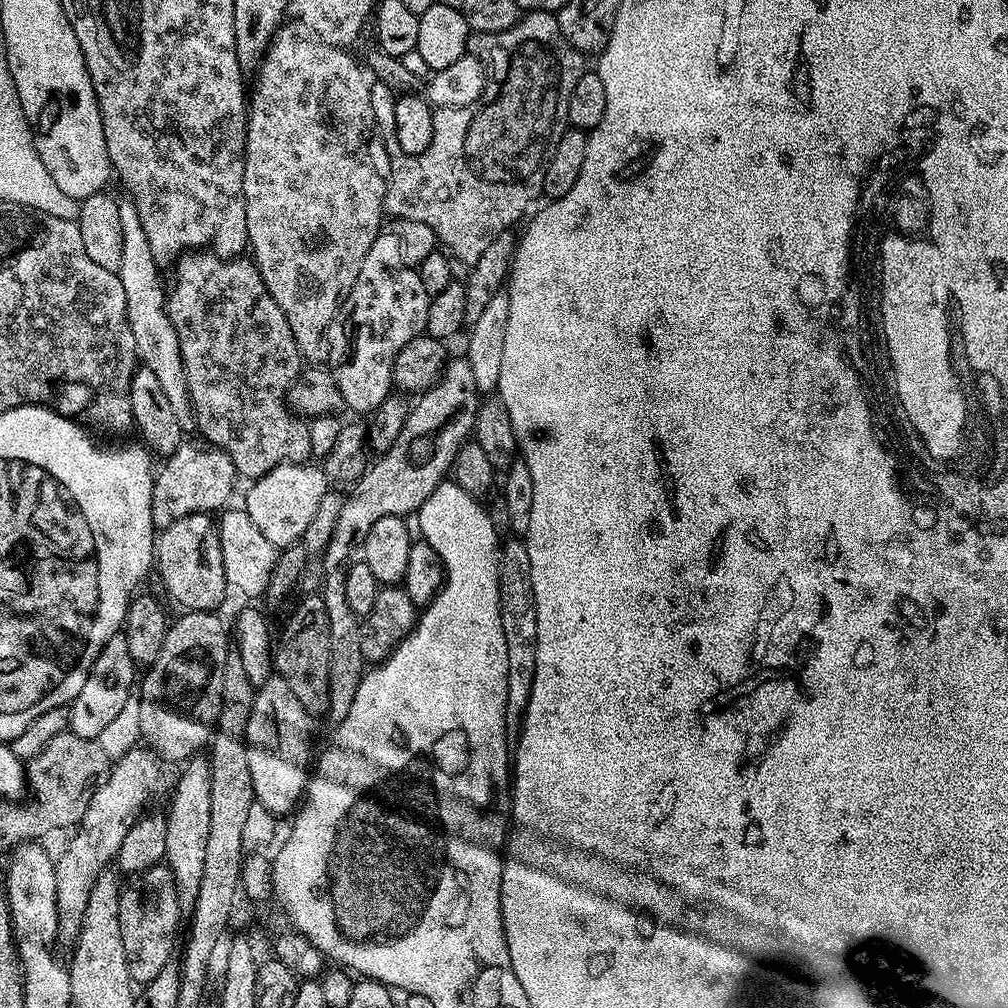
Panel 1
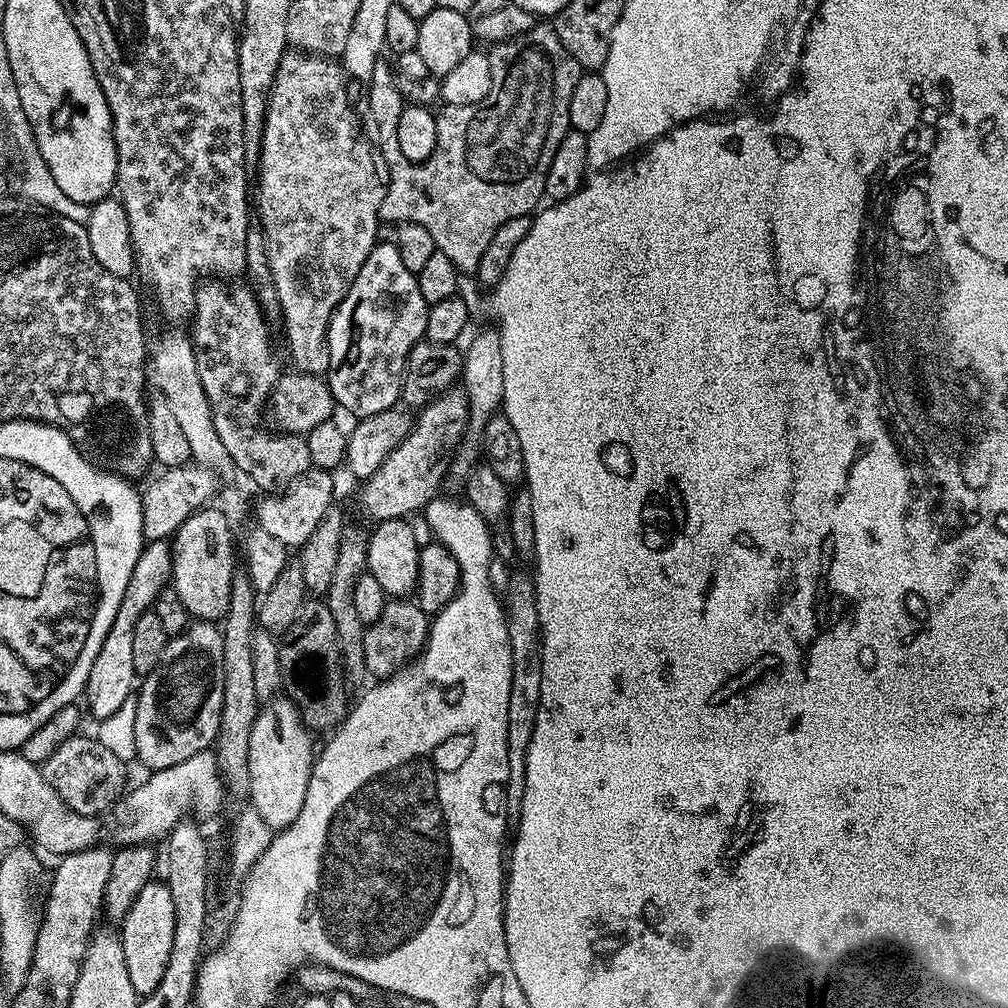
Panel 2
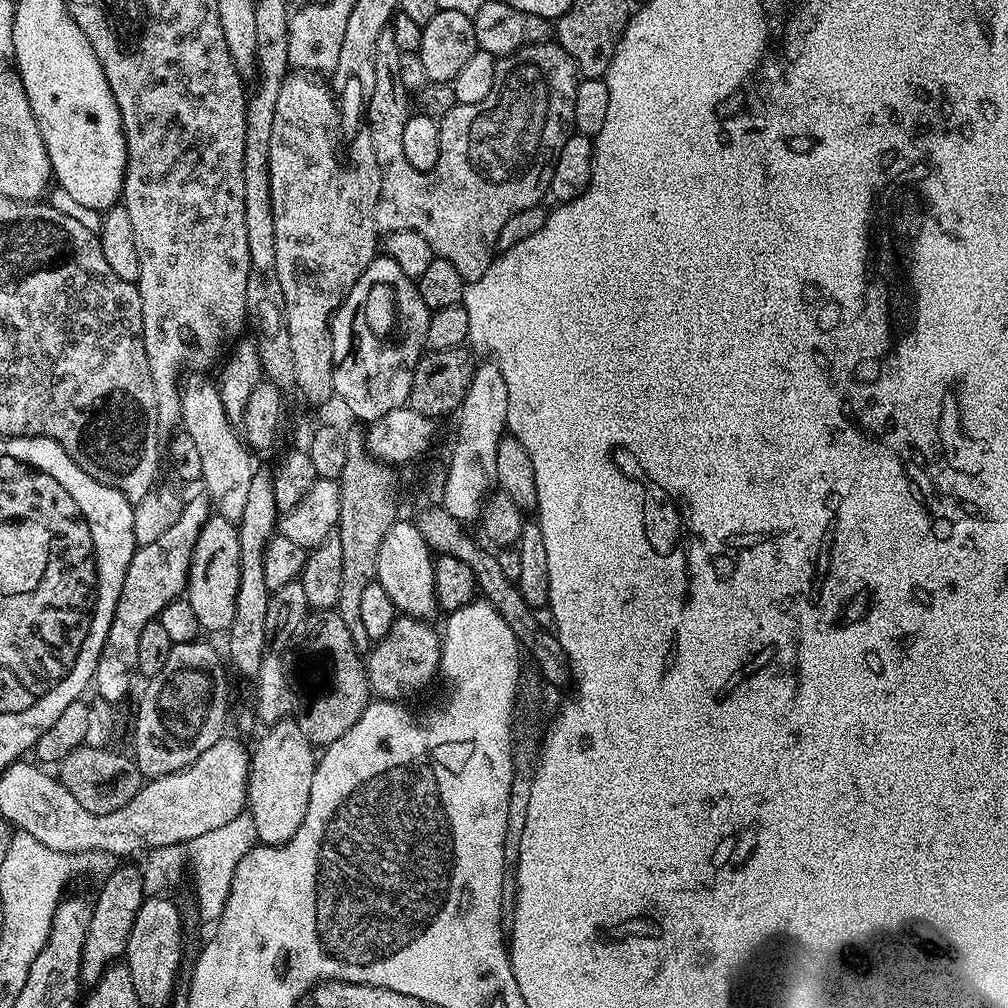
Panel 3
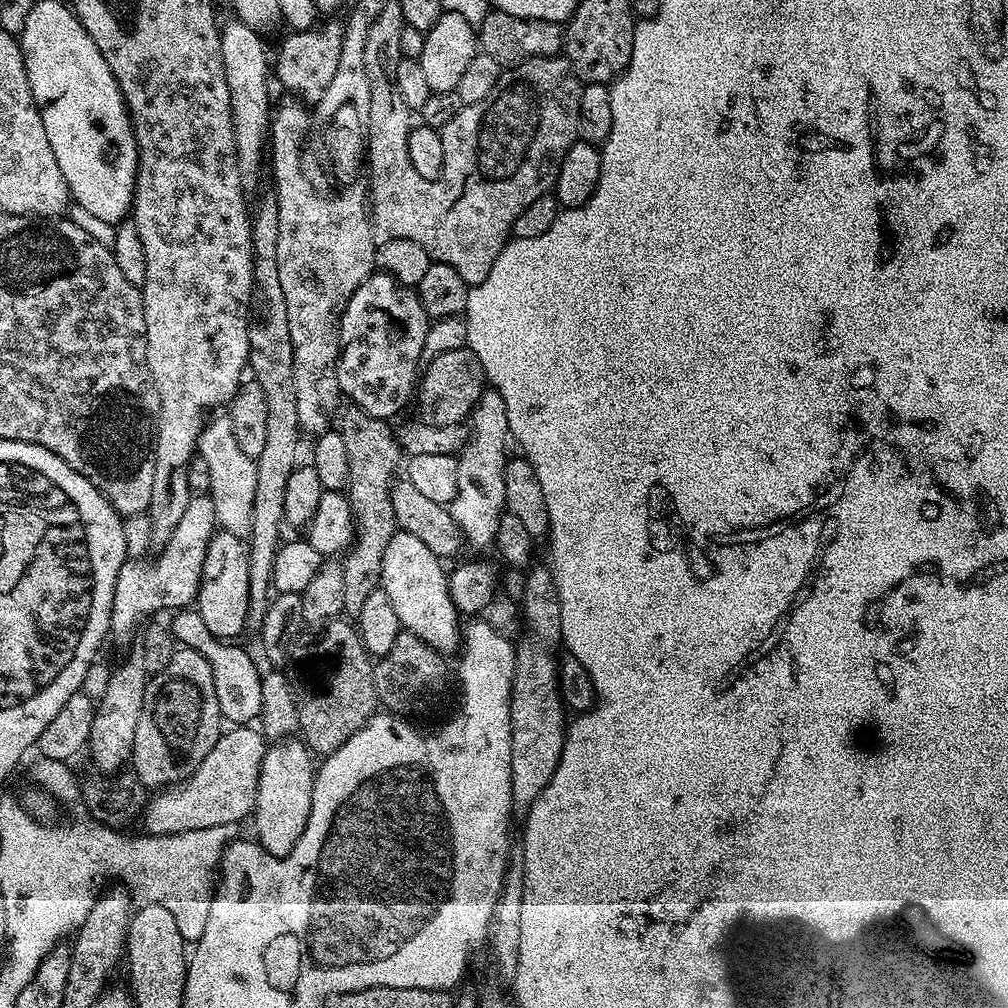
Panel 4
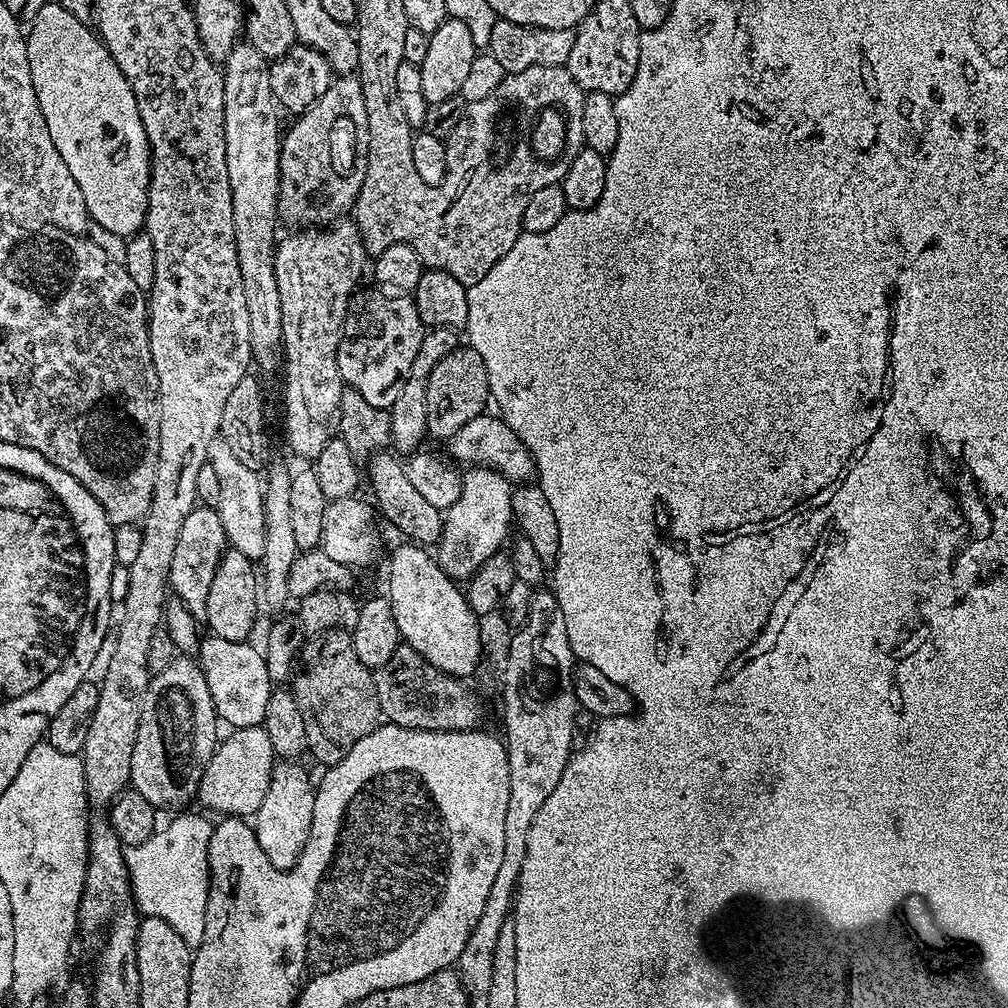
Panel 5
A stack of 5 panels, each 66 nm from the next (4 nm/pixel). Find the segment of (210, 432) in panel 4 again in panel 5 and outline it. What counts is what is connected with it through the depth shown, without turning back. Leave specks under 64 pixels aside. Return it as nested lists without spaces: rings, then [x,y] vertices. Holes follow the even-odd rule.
[[[216,442],[210,448],[210,463],[214,466],[214,474],[218,474],[218,502],[216,513],[222,518],[222,530],[226,536],[231,551],[246,554],[253,562],[260,562],[266,550],[266,515],[263,514],[264,484],[260,472],[250,470],[243,462],[234,458],[230,446]]]

